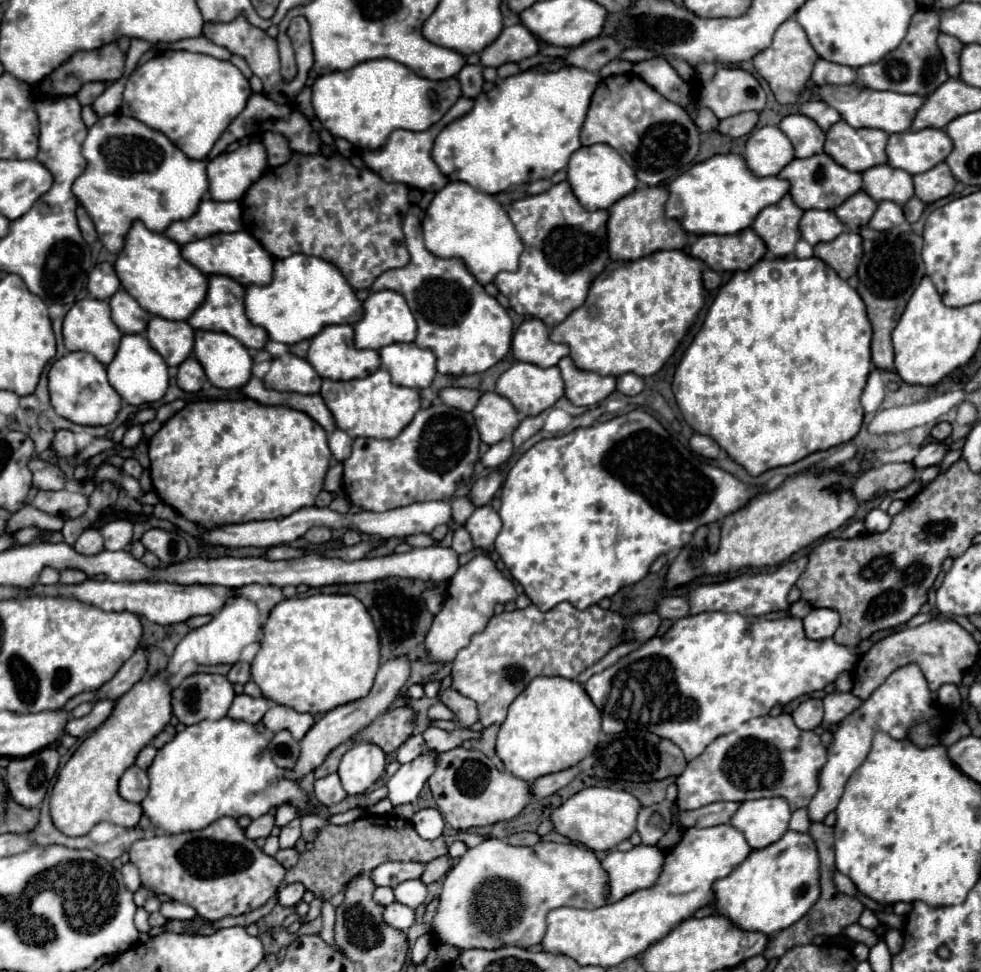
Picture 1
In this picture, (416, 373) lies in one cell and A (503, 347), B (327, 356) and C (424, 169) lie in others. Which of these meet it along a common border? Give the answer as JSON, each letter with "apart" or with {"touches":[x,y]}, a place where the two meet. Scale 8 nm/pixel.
{"A":{"touches":[429,350]},"B":{"touches":[379,359]},"C":"apart"}

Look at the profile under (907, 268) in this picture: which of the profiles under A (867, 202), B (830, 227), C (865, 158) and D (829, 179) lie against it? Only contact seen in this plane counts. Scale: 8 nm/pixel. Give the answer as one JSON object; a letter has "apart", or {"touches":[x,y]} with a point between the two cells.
{"A":"apart","B":"apart","C":"apart","D":"apart"}

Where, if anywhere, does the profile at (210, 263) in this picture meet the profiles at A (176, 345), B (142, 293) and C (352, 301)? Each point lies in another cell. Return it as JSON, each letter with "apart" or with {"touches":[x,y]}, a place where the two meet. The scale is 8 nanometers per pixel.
{"A":"apart","B":{"touches":[191,263]},"C":{"touches":[264,284]}}

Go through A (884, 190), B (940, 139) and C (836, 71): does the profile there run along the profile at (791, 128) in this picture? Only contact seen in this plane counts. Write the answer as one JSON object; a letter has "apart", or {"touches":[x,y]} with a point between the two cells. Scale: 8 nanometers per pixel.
{"A":"apart","B":"apart","C":"apart"}

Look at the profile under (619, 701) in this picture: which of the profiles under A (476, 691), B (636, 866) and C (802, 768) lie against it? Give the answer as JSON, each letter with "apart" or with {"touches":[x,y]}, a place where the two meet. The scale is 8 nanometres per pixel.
{"A":{"touches":[647,639]},"B":"apart","C":{"touches":[727,734]}}

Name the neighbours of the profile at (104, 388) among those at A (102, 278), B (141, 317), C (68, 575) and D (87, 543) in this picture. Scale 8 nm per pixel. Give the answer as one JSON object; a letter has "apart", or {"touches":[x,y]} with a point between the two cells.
{"A":"apart","B":"apart","C":"apart","D":"apart"}

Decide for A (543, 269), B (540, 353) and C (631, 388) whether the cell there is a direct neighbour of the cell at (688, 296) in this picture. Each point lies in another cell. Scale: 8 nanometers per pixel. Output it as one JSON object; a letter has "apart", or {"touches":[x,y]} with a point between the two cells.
{"A":{"touches":[586,296]},"B":{"touches":[559,342]},"C":{"touches":[634,373]}}

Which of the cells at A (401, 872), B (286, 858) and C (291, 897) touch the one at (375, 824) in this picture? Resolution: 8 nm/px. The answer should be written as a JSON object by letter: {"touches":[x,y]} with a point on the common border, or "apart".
{"A":{"touches":[396,861]},"B":{"touches":[295,863]},"C":{"touches":[296,882]}}

